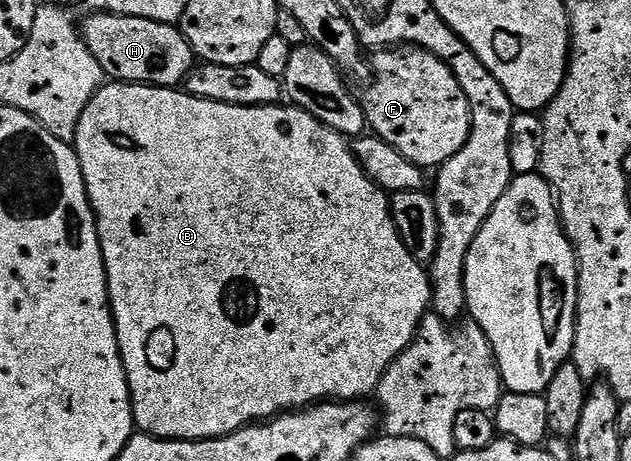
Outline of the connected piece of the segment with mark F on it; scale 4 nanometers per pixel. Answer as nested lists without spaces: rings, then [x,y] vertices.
[[[399,46],[394,50],[380,51],[376,56],[379,57],[373,60],[373,75],[366,85],[367,93],[361,96],[368,129],[389,142],[393,150],[405,154],[405,158],[409,158],[409,162],[413,162],[418,168],[438,169],[439,165],[453,158],[453,154],[457,154],[461,146],[465,146],[471,133],[471,111],[465,98],[465,90],[461,90],[453,70],[449,70],[449,66],[441,62],[441,58],[422,46]]]

